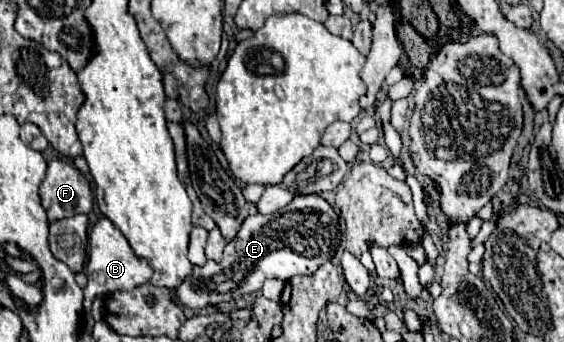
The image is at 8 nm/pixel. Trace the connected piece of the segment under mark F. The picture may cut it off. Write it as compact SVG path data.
M56 158L48 164L46 178L40 184L40 200L48 222L88 214L92 210L90 182L70 160Z

